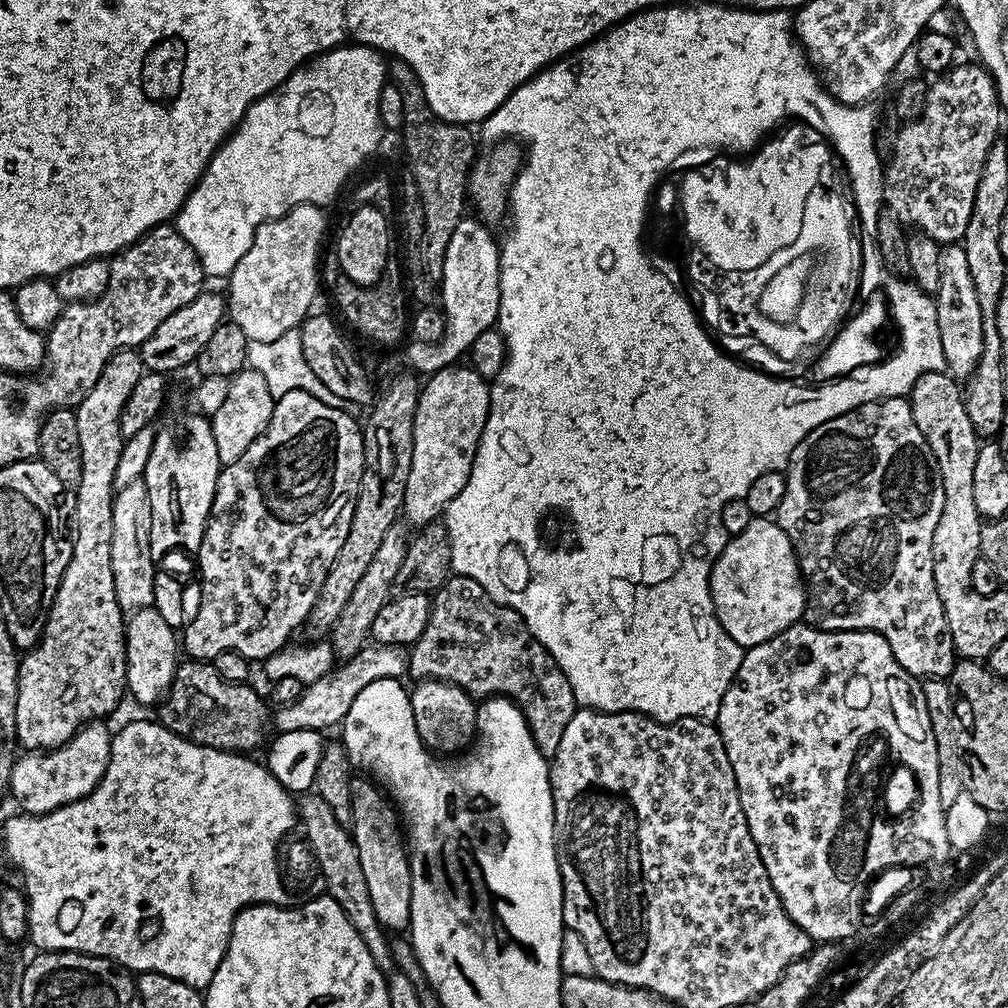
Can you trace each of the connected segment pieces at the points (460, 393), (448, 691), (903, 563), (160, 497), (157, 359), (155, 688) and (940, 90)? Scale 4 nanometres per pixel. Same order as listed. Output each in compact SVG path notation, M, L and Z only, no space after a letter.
M471 366L460 367L443 368L440 372L431 373L427 377L428 384L426 380L420 389L414 418L412 465L410 478L406 478L402 509L403 519L409 525L433 523L470 478L492 393L489 381L483 380Z
M421 680L411 685L410 706L414 714L414 726L418 730L418 738L429 752L441 754L440 752L461 751L460 753L463 753L475 741L478 704L466 690L447 684L445 680Z
M891 396L885 400L866 402L838 418L830 418L830 422L822 422L792 452L786 469L788 481L786 494L776 507L774 519L778 527L790 538L796 562L800 566L800 574L806 585L806 620L807 623L823 628L826 632L876 632L888 643L894 658L911 676L951 677L952 668L956 665L956 649L952 646L952 636L948 633L948 623L942 610L942 602L938 598L938 590L934 582L932 569L932 543L934 530L938 526L938 518L942 518L942 482L932 457L926 438L922 438L922 430L918 430L914 422L911 399L902 396Z
M201 414L180 416L157 431L142 477L150 498L150 554L160 562L171 548L199 549L208 511L216 493L221 462L214 446L214 430L209 417Z
M201 290L194 302L186 302L182 310L174 310L174 314L170 314L170 318L166 318L166 322L162 322L162 326L158 326L154 334L150 334L145 344L140 345L138 351L147 371L172 374L175 368L184 368L187 364L189 367L202 346L206 346L208 339L214 335L214 330L218 330L218 326L225 323L225 297L221 293L219 296L216 292L208 291Z
M138 608L127 617L124 630L124 657L128 660L126 688L138 703L156 706L163 701L176 679L176 648L178 652L177 633L170 626L166 626L166 621L156 608Z
M961 63L931 81L926 106L917 120L909 120L898 134L893 156L886 161L884 173L883 203L901 225L926 234L937 244L955 244L963 241L966 222L974 210L974 190L978 190L978 178L982 178L982 166L986 154L997 143L996 131L1000 128L1000 99L996 83L988 69L979 63Z

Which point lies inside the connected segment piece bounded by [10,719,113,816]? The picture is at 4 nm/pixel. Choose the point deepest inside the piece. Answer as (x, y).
(70, 772)

